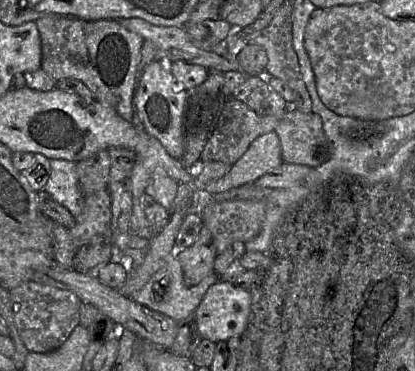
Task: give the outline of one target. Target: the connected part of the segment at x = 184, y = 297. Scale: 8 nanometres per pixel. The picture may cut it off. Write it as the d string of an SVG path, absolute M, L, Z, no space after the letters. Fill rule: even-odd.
M172 254L165 265L155 272L143 287L132 295L131 299L175 321L180 321L195 312L208 288L218 282L218 280L219 276L216 273L212 273L198 285L186 286L181 265L176 256Z

